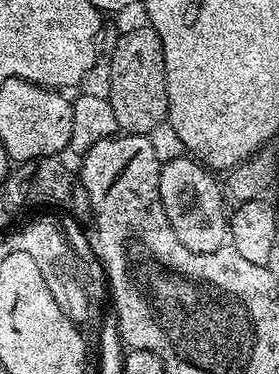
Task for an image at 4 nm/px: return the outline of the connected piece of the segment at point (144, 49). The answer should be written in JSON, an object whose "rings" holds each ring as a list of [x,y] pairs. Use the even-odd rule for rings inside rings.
{"rings":[[[149,26],[131,28],[111,48],[108,100],[124,133],[145,136],[164,124],[169,106],[165,82],[165,50],[161,38]]]}

